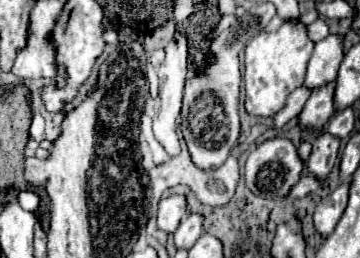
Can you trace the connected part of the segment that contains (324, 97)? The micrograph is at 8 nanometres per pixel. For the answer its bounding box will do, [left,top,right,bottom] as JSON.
[300,81,336,129]

